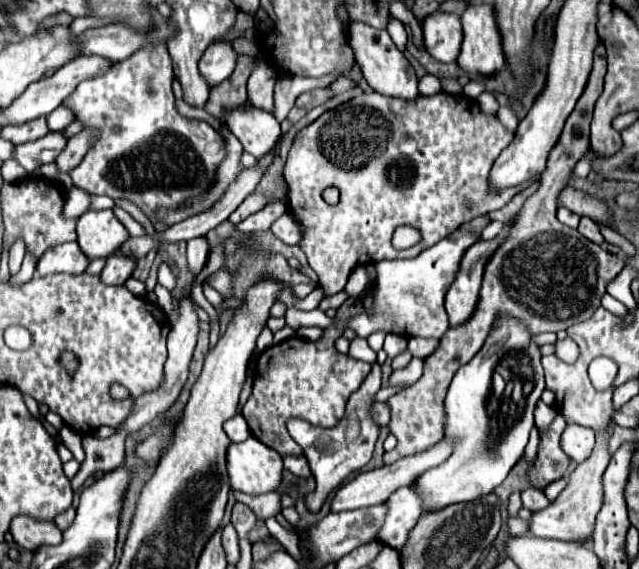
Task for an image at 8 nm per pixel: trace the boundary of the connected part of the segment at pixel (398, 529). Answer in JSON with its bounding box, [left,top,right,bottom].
[376,486,422,550]

